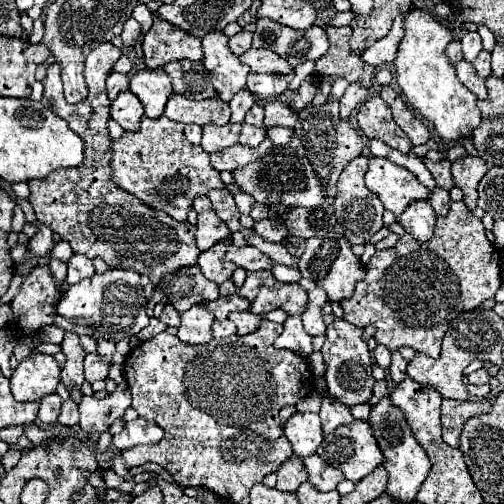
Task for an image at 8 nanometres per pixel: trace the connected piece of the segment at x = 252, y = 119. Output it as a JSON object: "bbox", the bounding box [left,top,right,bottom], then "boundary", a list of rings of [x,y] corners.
{"bbox":[244,105,264,127],"boundary":[[[254,105],[254,107],[252,107],[248,113],[246,113],[246,119],[244,119],[244,123],[262,127],[262,125],[264,125],[264,109],[262,109],[262,105]]]}

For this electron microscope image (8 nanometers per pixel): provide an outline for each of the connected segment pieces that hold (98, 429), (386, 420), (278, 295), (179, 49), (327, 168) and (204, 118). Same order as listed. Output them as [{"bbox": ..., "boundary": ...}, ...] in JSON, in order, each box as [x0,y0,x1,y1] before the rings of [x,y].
[{"bbox":[80,383,130,433],"boundary":[[[122,383],[116,391],[104,399],[96,397],[82,397],[80,403],[80,427],[86,433],[104,433],[116,419],[124,415],[130,407],[130,391],[128,385]]]},{"bbox":[368,395,430,501],"boundary":[[[390,395],[382,397],[376,405],[372,405],[370,409],[370,419],[368,419],[370,427],[372,427],[372,433],[378,441],[378,447],[384,455],[384,467],[386,471],[390,473],[390,479],[388,479],[388,489],[386,493],[390,497],[396,497],[398,501],[414,501],[416,499],[416,493],[420,489],[420,485],[424,483],[424,479],[428,477],[430,473],[430,459],[428,455],[424,453],[424,449],[420,447],[420,443],[416,441],[412,429],[408,427],[408,423],[404,421],[404,413],[402,409],[396,409],[392,403],[390,403]]]},{"bbox":[238,271,308,315],"boundary":[[[272,271],[248,273],[238,295],[250,299],[250,311],[258,315],[274,309],[284,309],[288,315],[302,315],[308,305],[308,295],[298,283],[280,283]]]},{"bbox":[142,13,202,69],"boundary":[[[154,13],[154,23],[142,39],[144,63],[148,69],[158,69],[174,59],[202,61],[202,39],[182,33],[172,23]]]},{"bbox":[294,101,364,197],"boundary":[[[330,101],[320,107],[308,105],[304,111],[300,111],[298,123],[294,127],[294,135],[300,137],[306,153],[308,153],[308,161],[316,169],[316,177],[326,179],[324,187],[326,187],[328,197],[334,197],[336,181],[338,181],[342,169],[362,153],[364,139],[358,137],[358,133],[348,125],[348,121],[338,119],[338,101]]]},{"bbox":[164,95,230,125],"boundary":[[[172,95],[166,103],[164,115],[178,123],[196,123],[196,125],[226,125],[230,121],[228,103],[218,97],[206,101],[190,101],[184,95]]]}]

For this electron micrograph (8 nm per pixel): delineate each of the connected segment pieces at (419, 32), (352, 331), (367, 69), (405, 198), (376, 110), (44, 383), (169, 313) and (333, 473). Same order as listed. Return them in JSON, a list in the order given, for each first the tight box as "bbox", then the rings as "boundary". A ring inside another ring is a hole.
[{"bbox":[394,7,482,145],"boundary":[[[414,7],[404,17],[404,37],[398,43],[398,55],[394,61],[396,79],[404,97],[434,125],[446,145],[464,137],[472,137],[472,129],[476,129],[482,121],[476,107],[476,95],[458,81],[454,65],[446,57],[446,47],[452,39],[452,31],[440,23],[436,15],[432,15],[426,7]]]},{"bbox":[322,319,372,407],"boundary":[[[336,319],[326,329],[326,341],[322,345],[324,365],[326,365],[326,385],[328,393],[332,393],[340,403],[352,407],[358,403],[368,403],[372,397],[372,363],[370,363],[370,351],[366,347],[366,341],[362,341],[362,329],[348,323],[346,319]]]},{"bbox":[314,27,374,89],"boundary":[[[326,27],[328,39],[330,39],[330,49],[324,57],[316,61],[314,75],[324,79],[324,77],[344,77],[348,83],[362,83],[366,89],[372,87],[374,79],[374,67],[364,63],[358,55],[350,51],[350,37],[352,29],[350,27]]]},{"bbox":[366,157,432,217],"boundary":[[[372,157],[366,173],[366,185],[372,189],[382,205],[396,217],[412,203],[420,199],[430,199],[432,191],[426,189],[408,169],[388,163],[382,157]]]},{"bbox":[356,95,412,151],"boundary":[[[376,95],[370,97],[366,103],[362,103],[356,113],[356,119],[358,119],[358,131],[366,139],[380,139],[398,151],[412,149],[408,135],[398,129],[398,125],[392,119],[392,111],[382,101],[382,97]]]},{"bbox":[12,353,60,401],"boundary":[[[32,353],[12,373],[12,395],[16,401],[40,401],[56,393],[60,383],[60,365],[50,355]]]},{"bbox":[160,303,180,327],"boundary":[[[168,303],[168,305],[164,307],[162,315],[160,315],[160,321],[162,321],[164,325],[168,325],[168,327],[180,327],[180,313]]]},{"bbox":[302,455,344,491],"boundary":[[[310,455],[310,457],[304,457],[302,459],[304,465],[306,465],[306,471],[310,475],[310,483],[320,489],[320,491],[332,491],[336,489],[336,485],[344,479],[344,475],[340,473],[340,469],[332,467],[332,465],[326,465],[318,455]]]}]

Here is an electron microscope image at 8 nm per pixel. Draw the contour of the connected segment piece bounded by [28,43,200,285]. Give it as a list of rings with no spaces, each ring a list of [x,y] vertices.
[[[112,43],[98,45],[86,57],[84,77],[88,83],[88,97],[76,105],[66,103],[62,95],[60,65],[50,65],[44,83],[42,105],[68,121],[70,129],[84,139],[84,161],[78,167],[56,169],[44,179],[32,179],[30,185],[30,205],[40,223],[48,225],[54,233],[62,235],[62,241],[72,245],[74,253],[82,253],[90,259],[102,257],[108,267],[132,269],[146,275],[154,285],[168,273],[182,267],[196,265],[200,255],[194,239],[194,225],[188,221],[174,221],[164,211],[144,205],[140,199],[120,189],[112,181],[112,137],[108,131],[110,121],[110,99],[106,95],[106,77],[114,69],[114,63],[122,55]]]

